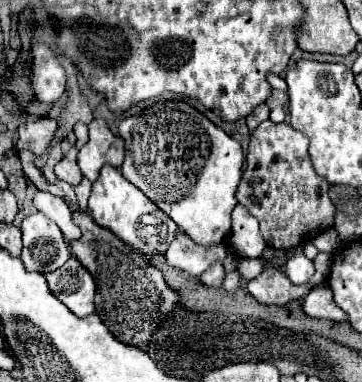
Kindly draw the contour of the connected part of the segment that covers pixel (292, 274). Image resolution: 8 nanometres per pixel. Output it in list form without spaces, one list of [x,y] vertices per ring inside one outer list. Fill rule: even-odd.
[[[299,254],[299,256],[293,256],[293,258],[287,260],[285,274],[289,276],[289,280],[293,284],[299,286],[299,284],[307,284],[311,280],[311,276],[315,274],[315,268],[313,268],[313,262],[307,256]]]

